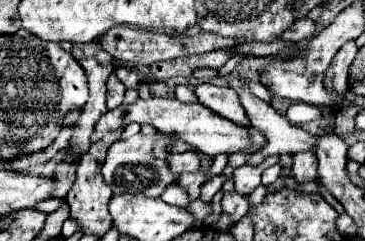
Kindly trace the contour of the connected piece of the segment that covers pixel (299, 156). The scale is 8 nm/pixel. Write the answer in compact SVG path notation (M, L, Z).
M311 151L307 153L295 153L291 155L291 171L297 183L309 183L317 179L317 163L315 163L315 155Z

